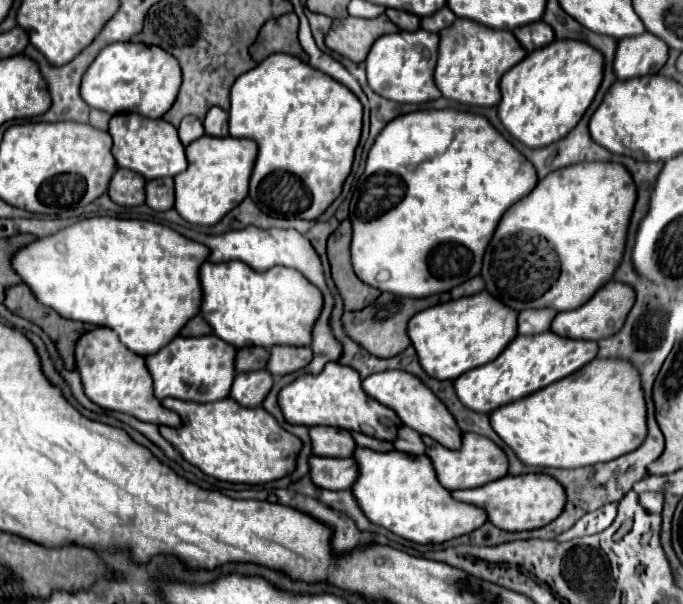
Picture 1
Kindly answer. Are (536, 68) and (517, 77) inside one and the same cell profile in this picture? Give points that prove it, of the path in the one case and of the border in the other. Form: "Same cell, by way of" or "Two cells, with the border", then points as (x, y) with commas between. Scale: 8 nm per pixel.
Same cell, by way of (525, 82)

